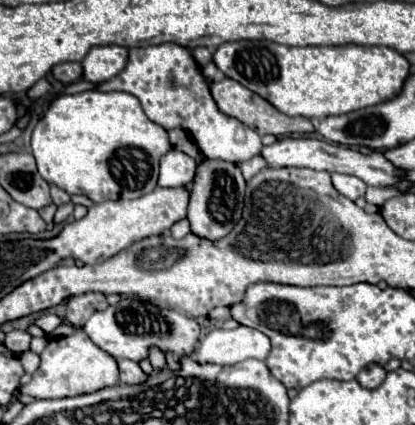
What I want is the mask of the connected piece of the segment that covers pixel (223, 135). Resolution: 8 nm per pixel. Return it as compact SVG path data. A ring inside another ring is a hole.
M162 43L144 49L130 49L126 67L112 79L102 81L94 87L96 91L124 91L140 99L144 113L150 121L158 123L164 129L184 129L192 133L202 155L208 159L222 159L230 163L242 163L252 159L262 151L260 135L240 123L234 117L224 115L212 93L210 81L202 75L200 65L196 63L192 51L178 43Z

